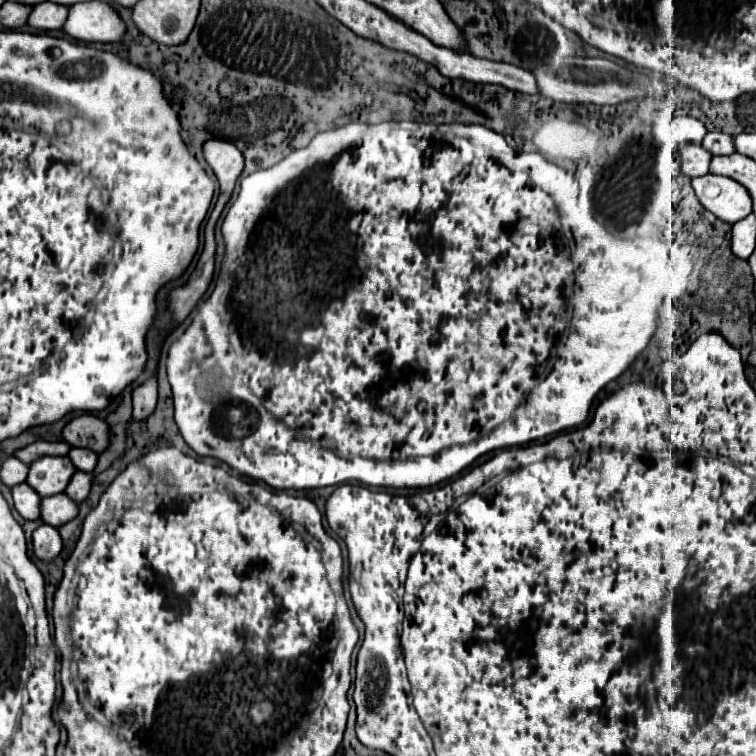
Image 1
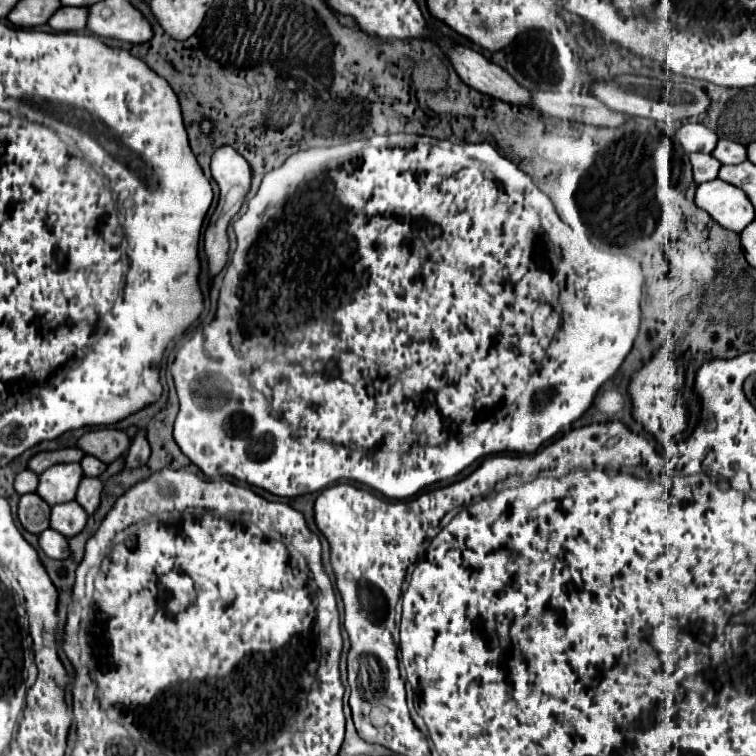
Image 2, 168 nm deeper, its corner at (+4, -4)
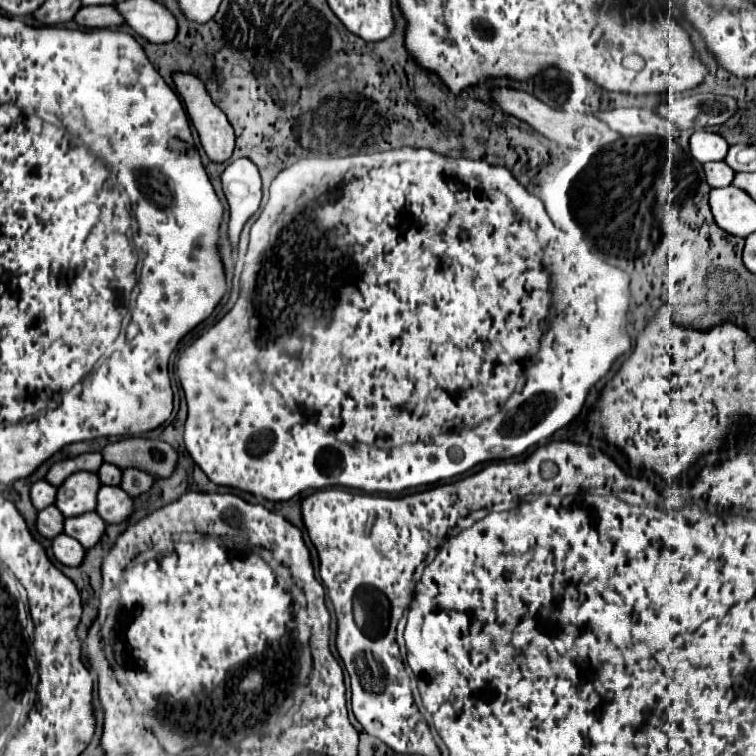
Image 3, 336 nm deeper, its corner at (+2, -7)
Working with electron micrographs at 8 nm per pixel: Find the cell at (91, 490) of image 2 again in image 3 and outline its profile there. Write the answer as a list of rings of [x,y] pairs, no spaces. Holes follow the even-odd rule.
[[[101,485],[97,491],[97,515],[105,521],[105,523],[121,523],[129,517],[133,509],[133,501],[131,497],[119,489],[119,487],[111,487],[111,485]]]

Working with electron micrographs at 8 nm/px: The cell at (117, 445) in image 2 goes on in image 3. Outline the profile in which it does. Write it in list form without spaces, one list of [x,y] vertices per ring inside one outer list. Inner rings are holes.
[[[121,439],[103,447],[101,455],[105,463],[113,463],[119,469],[137,467],[153,477],[167,477],[175,469],[175,449],[159,439]]]

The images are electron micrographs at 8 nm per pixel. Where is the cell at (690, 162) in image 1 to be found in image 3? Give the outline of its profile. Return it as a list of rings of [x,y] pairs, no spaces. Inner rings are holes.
[[[715,161],[705,163],[703,171],[705,171],[707,183],[711,187],[727,187],[727,185],[731,185],[733,175],[735,175],[733,169],[727,163],[723,163],[723,161],[719,161],[719,163],[715,163]]]

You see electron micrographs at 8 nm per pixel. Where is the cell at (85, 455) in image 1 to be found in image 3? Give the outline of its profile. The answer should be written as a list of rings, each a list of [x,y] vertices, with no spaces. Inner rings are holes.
[[[103,463],[97,471],[99,479],[103,485],[119,485],[119,477],[121,477],[121,469],[111,465],[111,463]]]

